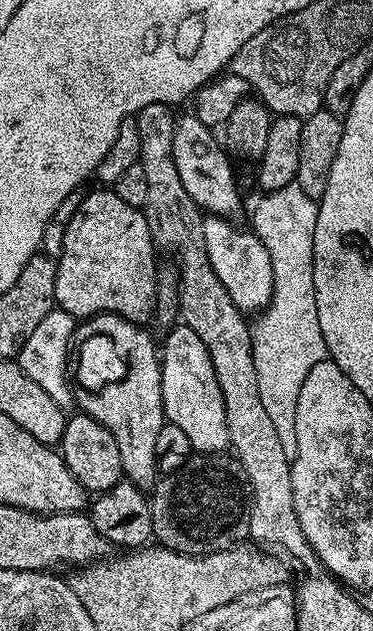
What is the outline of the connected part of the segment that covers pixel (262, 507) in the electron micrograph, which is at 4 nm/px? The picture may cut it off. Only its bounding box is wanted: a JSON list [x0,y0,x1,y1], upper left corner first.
[135,104,312,558]

